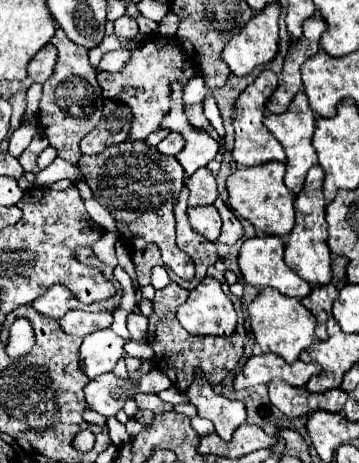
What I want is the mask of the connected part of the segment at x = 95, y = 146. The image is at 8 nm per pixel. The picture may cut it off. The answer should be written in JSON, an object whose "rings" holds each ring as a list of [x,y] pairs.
{"rings":[[[105,99],[101,121],[81,139],[83,155],[95,155],[113,143],[125,141],[129,137],[129,129],[131,129],[131,107],[127,103],[123,105],[121,101]]]}

